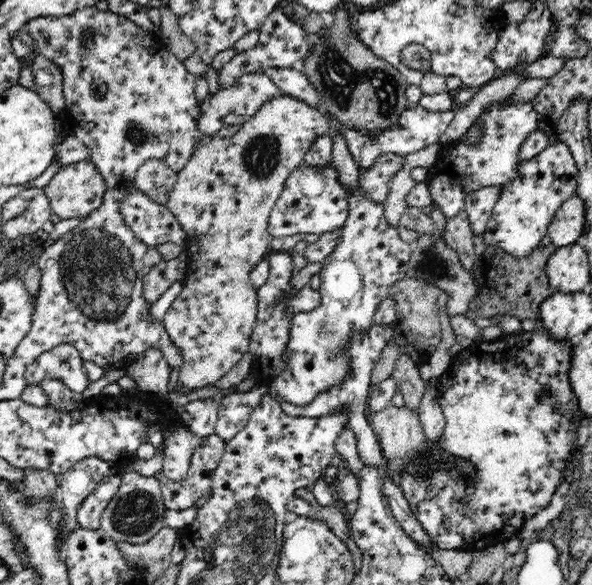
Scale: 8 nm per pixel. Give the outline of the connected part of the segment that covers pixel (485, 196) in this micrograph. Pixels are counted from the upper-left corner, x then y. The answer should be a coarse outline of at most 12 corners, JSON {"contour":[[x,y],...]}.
{"contour":[[485,186],[465,198],[474,236],[486,232],[502,188]]}

